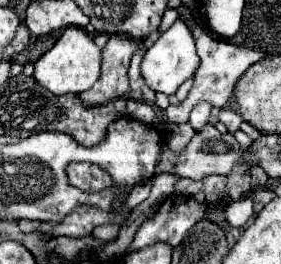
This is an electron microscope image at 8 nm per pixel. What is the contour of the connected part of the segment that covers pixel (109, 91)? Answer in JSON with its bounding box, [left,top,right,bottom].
[79,30,161,107]

